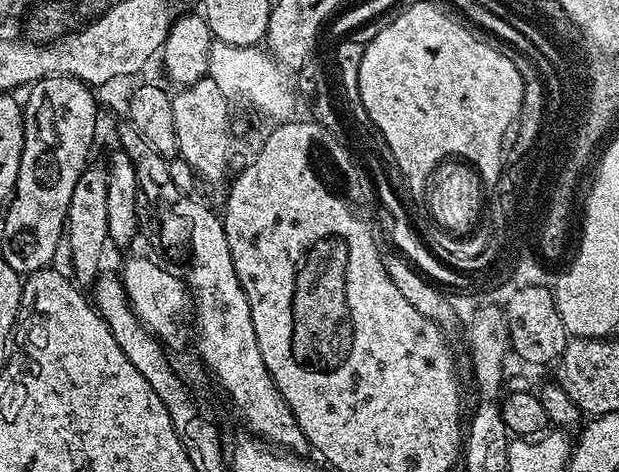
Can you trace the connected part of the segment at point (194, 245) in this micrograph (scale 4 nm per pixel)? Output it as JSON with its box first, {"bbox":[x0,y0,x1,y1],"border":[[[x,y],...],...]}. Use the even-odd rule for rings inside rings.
{"bbox":[116,122,310,454],"border":[[[125,122],[116,129],[116,139],[121,139],[120,151],[131,158],[137,175],[137,187],[140,192],[147,194],[151,203],[159,209],[159,226],[161,222],[161,240],[167,247],[173,248],[176,244],[185,244],[189,240],[189,276],[187,284],[191,289],[191,300],[195,305],[195,320],[197,316],[197,328],[195,324],[195,340],[197,336],[197,352],[201,355],[203,363],[209,367],[211,375],[217,379],[219,387],[225,391],[227,399],[233,403],[233,408],[245,419],[245,424],[254,437],[260,438],[278,449],[294,454],[305,454],[310,451],[307,438],[303,430],[299,430],[299,422],[295,422],[295,414],[291,406],[283,398],[283,394],[275,386],[267,366],[263,362],[263,354],[259,354],[259,342],[255,342],[255,326],[251,322],[251,306],[247,306],[247,294],[235,274],[235,262],[231,262],[231,246],[227,246],[227,234],[220,215],[217,216],[205,204],[200,204],[193,196],[181,192],[179,185],[173,181],[169,173],[166,157],[161,156],[139,134],[139,130],[132,124]]]}

